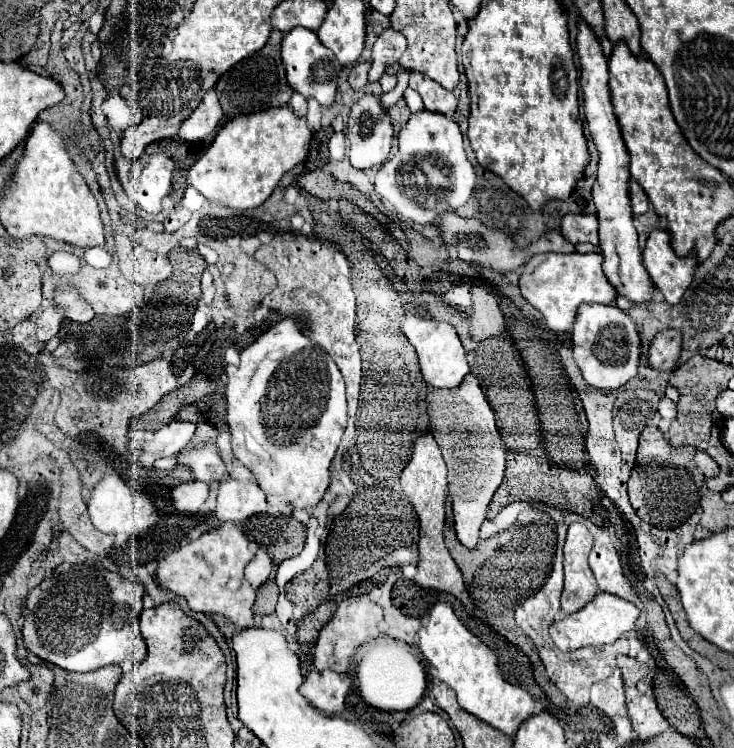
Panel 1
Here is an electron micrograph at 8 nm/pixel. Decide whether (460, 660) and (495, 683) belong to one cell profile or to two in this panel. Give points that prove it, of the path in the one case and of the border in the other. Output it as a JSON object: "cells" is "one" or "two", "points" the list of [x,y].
{"cells":"one","points":[[481,668]]}

